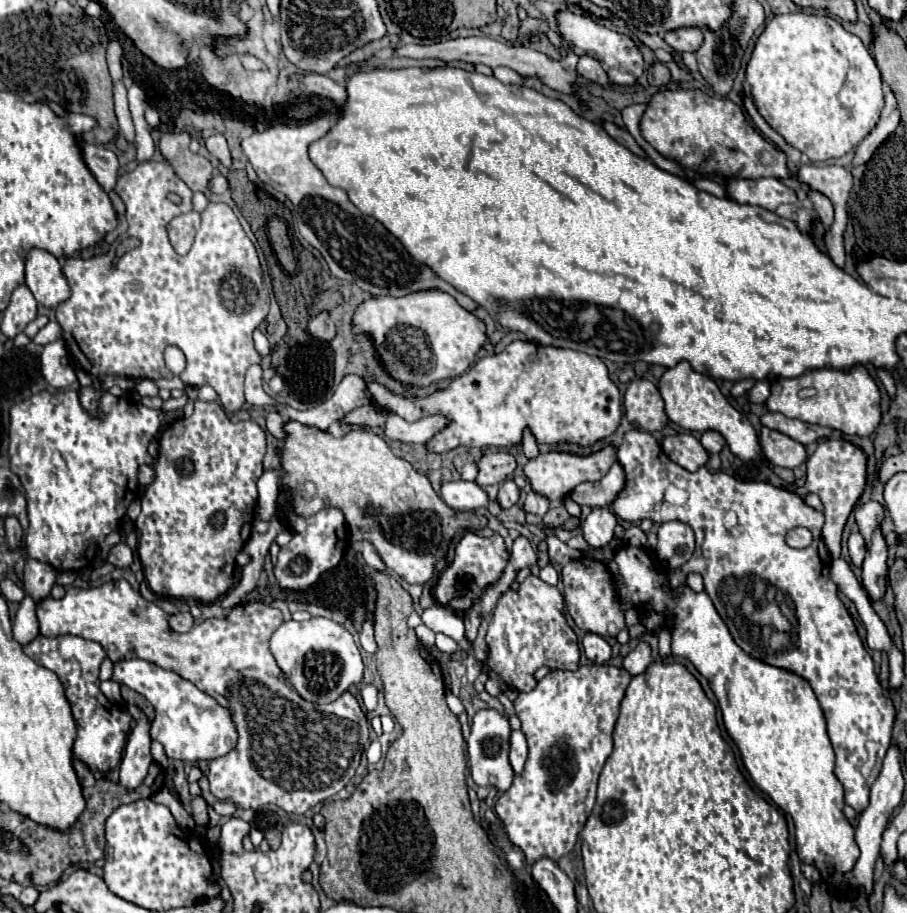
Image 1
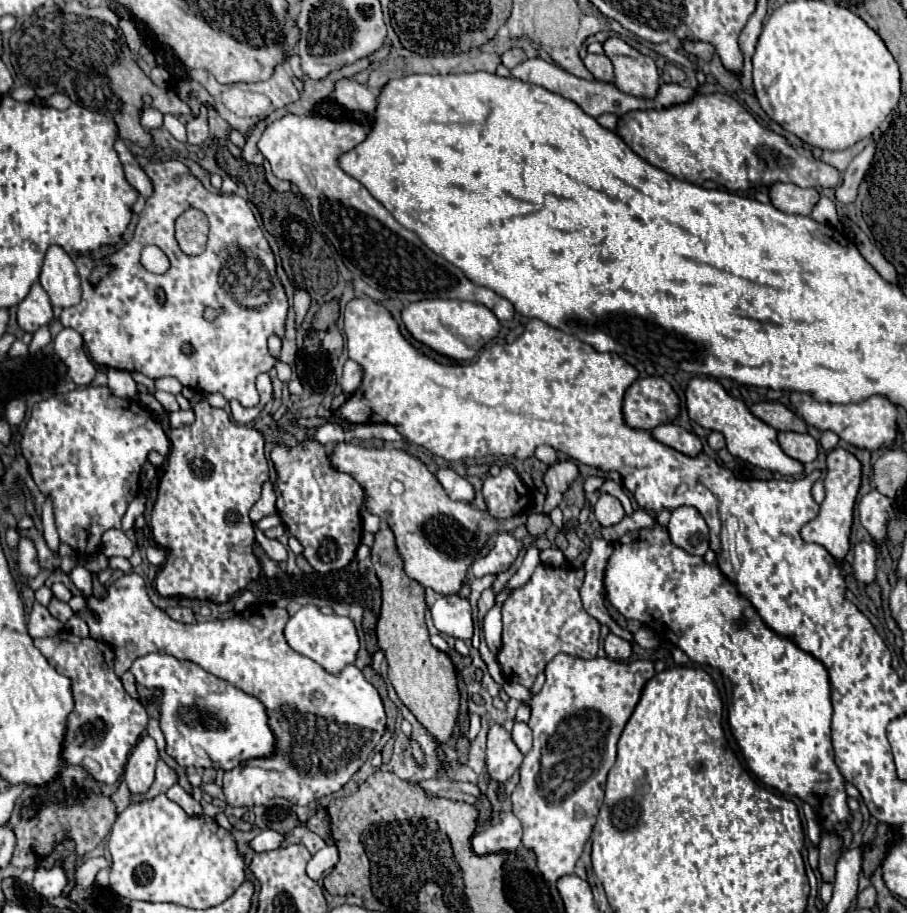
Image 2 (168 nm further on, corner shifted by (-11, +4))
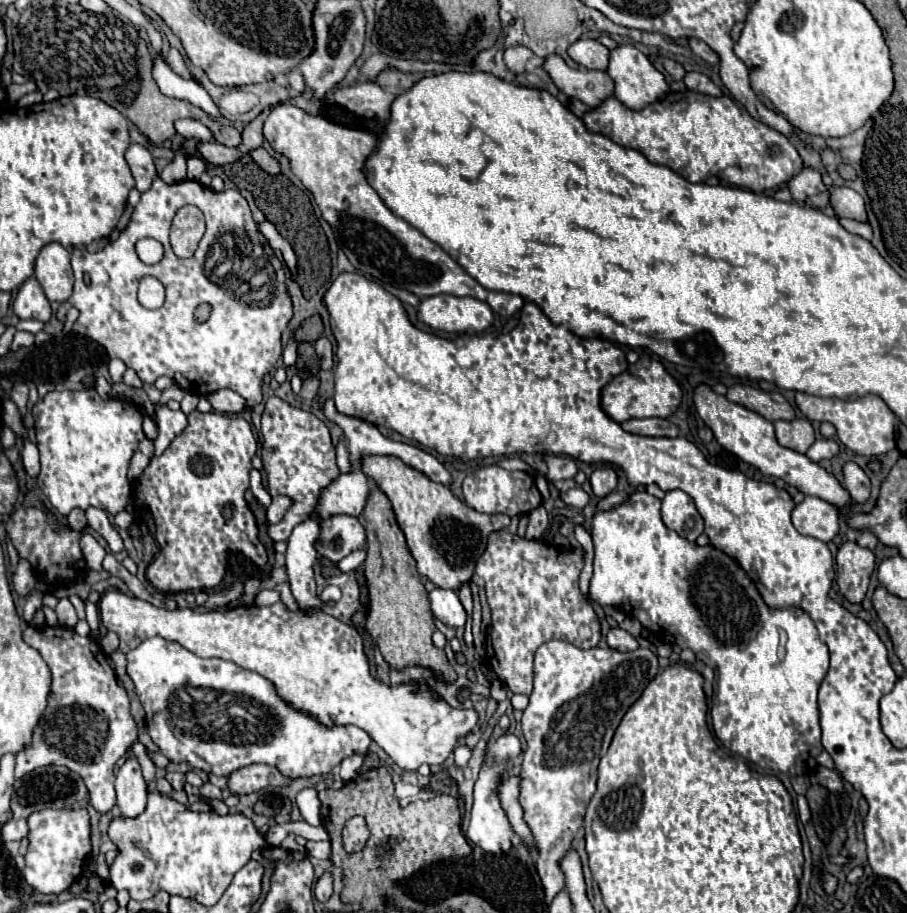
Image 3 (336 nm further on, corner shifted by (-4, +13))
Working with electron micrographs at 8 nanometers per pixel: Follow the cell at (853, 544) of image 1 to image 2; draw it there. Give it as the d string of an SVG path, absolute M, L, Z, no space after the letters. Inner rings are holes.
M861 540L861 542L855 546L853 576L855 576L857 582L861 582L863 586L875 580L875 560L877 560L875 546L873 546L871 542Z

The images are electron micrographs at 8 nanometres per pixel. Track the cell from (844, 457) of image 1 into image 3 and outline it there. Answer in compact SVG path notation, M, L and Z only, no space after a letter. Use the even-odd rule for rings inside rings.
M804 497L804 501L792 511L792 523L798 529L798 533L828 543L838 533L840 515L834 505L818 497Z

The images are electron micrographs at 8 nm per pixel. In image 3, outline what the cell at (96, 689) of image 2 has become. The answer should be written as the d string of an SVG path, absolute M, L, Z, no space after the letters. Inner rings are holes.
M28 625L24 629L24 641L46 661L52 685L48 705L32 733L32 741L16 753L16 777L20 779L46 765L68 767L82 777L88 789L88 803L98 813L108 813L116 805L114 765L138 737L128 695L108 665L102 647L92 637L80 637L76 631L60 625Z

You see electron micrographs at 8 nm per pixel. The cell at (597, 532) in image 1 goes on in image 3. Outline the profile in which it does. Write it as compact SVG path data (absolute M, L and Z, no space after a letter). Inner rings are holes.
M612 467L594 469L594 473L590 475L590 485L596 497L606 497L608 493L612 493L616 489L616 481L618 481L618 475Z

